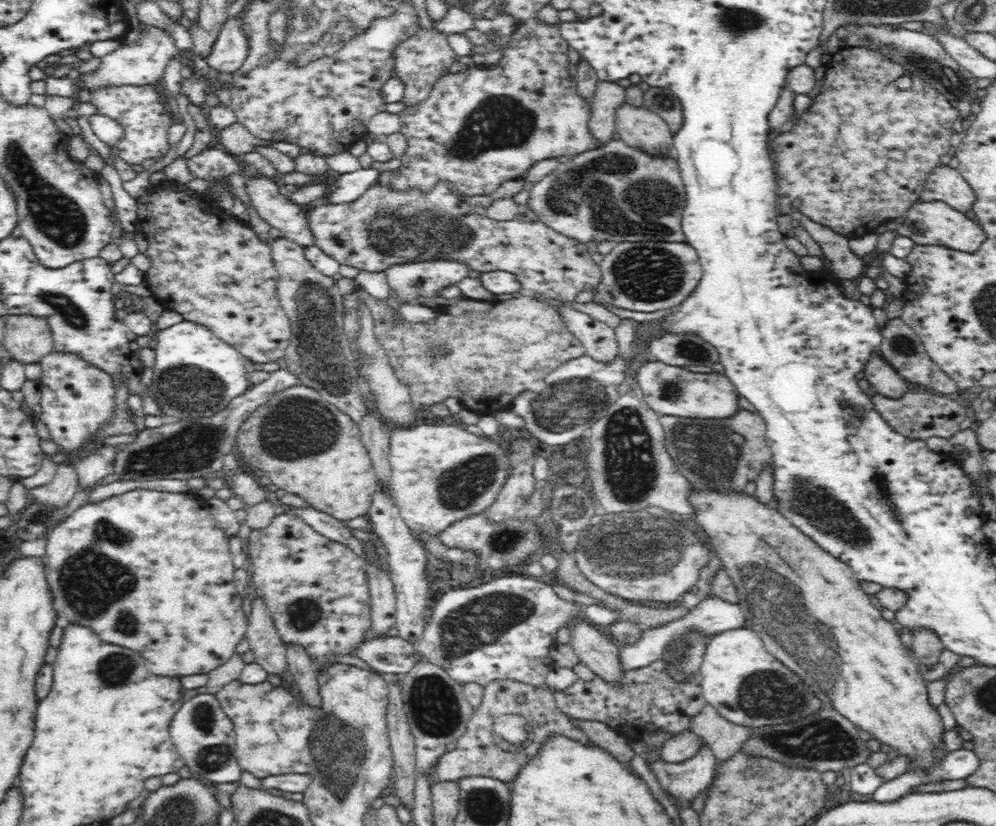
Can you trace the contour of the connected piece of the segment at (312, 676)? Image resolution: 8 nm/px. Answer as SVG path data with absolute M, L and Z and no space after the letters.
M285 645L289 670L300 689L306 705L321 705L320 687L317 683L318 668L310 661L310 655L300 645Z

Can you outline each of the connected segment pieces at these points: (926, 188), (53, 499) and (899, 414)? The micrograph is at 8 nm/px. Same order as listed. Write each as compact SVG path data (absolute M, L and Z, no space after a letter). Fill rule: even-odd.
M947 163L932 169L923 181L923 194L919 200L942 201L954 209L966 213L976 200L972 187L965 181L958 169Z
M68 463L57 465L57 472L52 482L40 488L32 488L33 500L42 505L50 505L50 510L61 513L72 497L79 492L77 471Z
M908 391L900 398L888 398L880 393L876 393L872 397L875 410L885 419L885 422L897 433L912 439L927 439L935 436L944 439L950 439L954 434L960 431L960 424L968 420L966 407L960 406L956 401L946 400L945 395L934 392L934 400L929 394L920 394L918 391ZM948 402L948 412L942 408L946 408Z

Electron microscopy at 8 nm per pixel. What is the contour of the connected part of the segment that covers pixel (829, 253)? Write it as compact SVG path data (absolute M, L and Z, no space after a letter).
M806 216L800 218L804 230L818 242L825 258L830 261L829 270L836 276L852 280L863 273L865 268L862 258L857 257L848 247L848 235L838 234L831 228L818 224Z

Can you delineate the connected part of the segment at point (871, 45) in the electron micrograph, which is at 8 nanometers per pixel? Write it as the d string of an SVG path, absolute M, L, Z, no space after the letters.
M846 24L834 30L834 34L845 39L845 46L864 47L868 50L884 52L890 61L900 64L910 77L918 76L922 81L939 90L952 104L958 104L960 112L970 112L970 104L977 107L979 100L976 96L976 78L964 72L962 66L955 62L950 54L946 53L940 41L932 34L923 31L912 31L893 27L894 24Z

